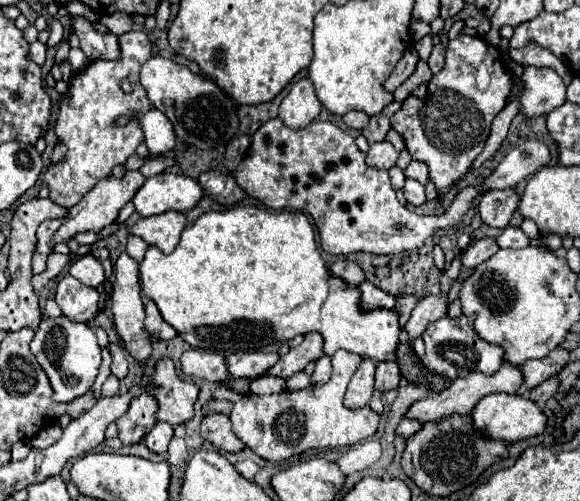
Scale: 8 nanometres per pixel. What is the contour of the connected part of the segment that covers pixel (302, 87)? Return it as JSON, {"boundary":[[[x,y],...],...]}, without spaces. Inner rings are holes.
{"boundary":[[[299,79],[289,95],[279,105],[279,119],[291,129],[307,127],[321,111],[321,103],[315,95],[315,85],[309,79]]]}

